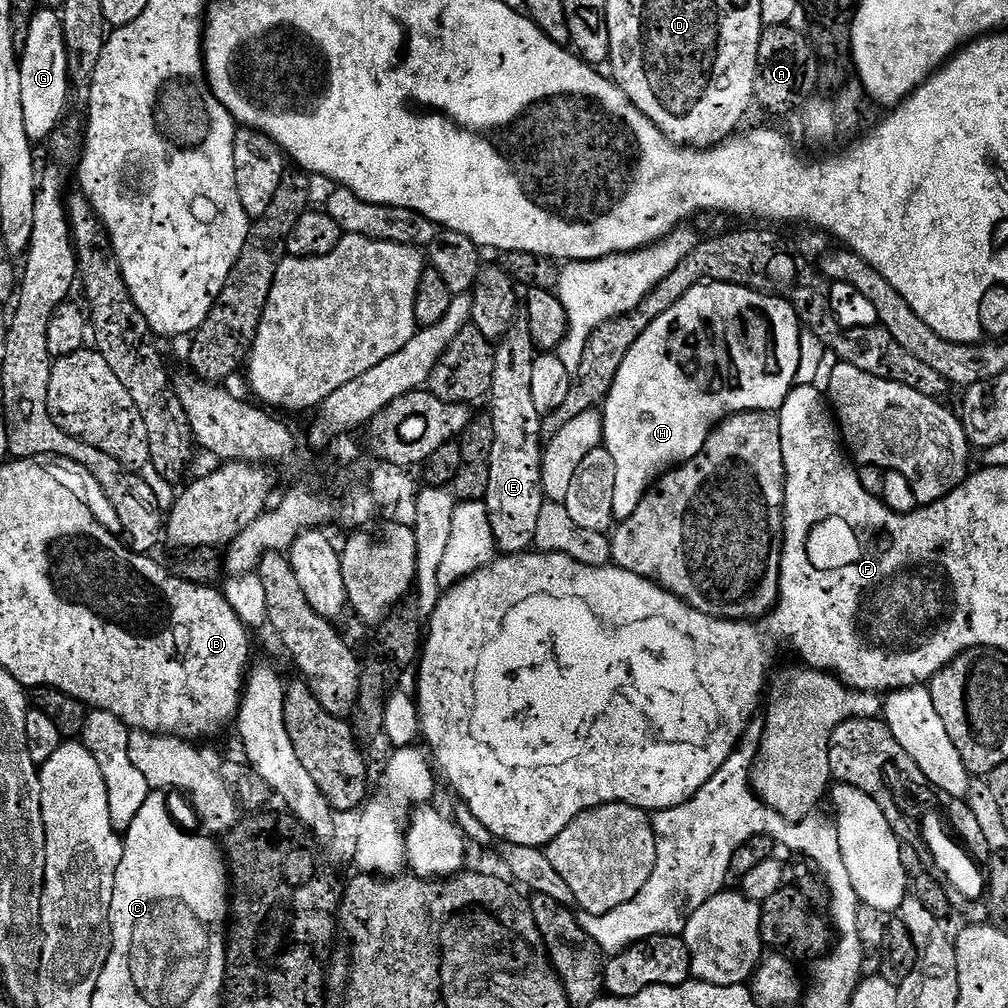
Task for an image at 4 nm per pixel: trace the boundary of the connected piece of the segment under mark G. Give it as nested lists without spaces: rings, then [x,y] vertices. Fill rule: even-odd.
[[[40,8],[33,13],[18,59],[22,118],[26,118],[26,134],[33,142],[47,141],[61,120],[65,119],[64,110],[68,102],[68,88],[70,89],[65,34],[61,18],[55,9]]]

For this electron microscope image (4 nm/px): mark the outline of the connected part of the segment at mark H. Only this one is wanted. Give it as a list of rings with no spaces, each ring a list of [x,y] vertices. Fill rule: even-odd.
[[[705,282],[694,286],[666,314],[659,316],[649,328],[640,335],[638,342],[630,346],[622,366],[612,383],[612,389],[608,391],[608,397],[602,405],[604,418],[604,439],[602,447],[614,458],[614,521],[619,522],[630,518],[634,510],[638,508],[638,502],[648,493],[649,488],[660,477],[674,468],[680,467],[690,458],[694,458],[706,446],[706,438],[712,429],[722,420],[728,419],[730,414],[737,412],[771,412],[775,413],[784,405],[784,399],[792,392],[796,384],[798,374],[798,358],[800,357],[800,333],[802,325],[796,312],[787,300],[778,296],[769,296],[763,292],[755,292],[752,288],[743,288],[737,284],[714,284]]]

